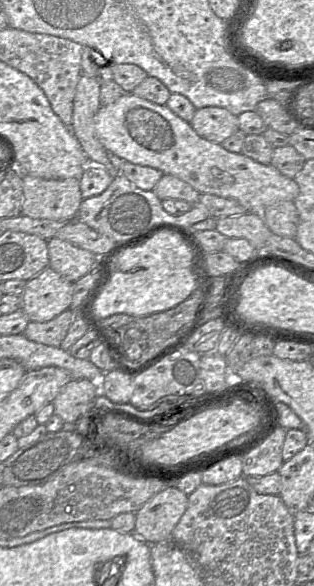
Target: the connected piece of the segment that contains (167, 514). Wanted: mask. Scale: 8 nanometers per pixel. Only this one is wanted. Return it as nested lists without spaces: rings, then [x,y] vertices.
[[[175,485],[155,494],[136,513],[135,532],[147,544],[170,541],[173,529],[185,513],[188,495]]]

